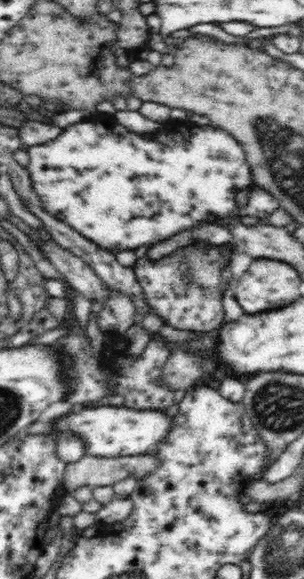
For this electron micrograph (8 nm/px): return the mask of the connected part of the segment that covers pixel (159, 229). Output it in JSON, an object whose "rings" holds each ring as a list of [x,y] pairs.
{"rings":[[[95,118],[69,125],[61,131],[61,134],[57,138],[45,144],[30,146],[27,150],[29,163],[26,169],[29,171],[29,177],[31,177],[31,185],[33,185],[33,189],[37,191],[37,195],[41,199],[41,207],[45,211],[49,211],[49,213],[55,215],[57,219],[72,226],[73,229],[91,240],[91,242],[98,244],[101,248],[112,252],[114,255],[117,252],[121,252],[121,250],[135,250],[139,246],[149,246],[149,244],[157,244],[157,242],[161,242],[162,240],[169,240],[171,236],[179,234],[180,231],[189,230],[189,228],[199,226],[203,222],[205,224],[217,224],[219,220],[225,220],[227,216],[255,216],[255,218],[259,219],[269,218],[279,208],[280,204],[269,191],[257,186],[257,183],[253,182],[253,175],[251,175],[251,170],[249,170],[249,165],[247,164],[247,160],[245,160],[245,152],[239,146],[239,142],[231,134],[227,134],[225,130],[219,130],[215,126],[209,128],[209,126],[202,126],[201,124],[165,124],[153,136],[149,137],[130,131],[116,120],[102,121]]]}

